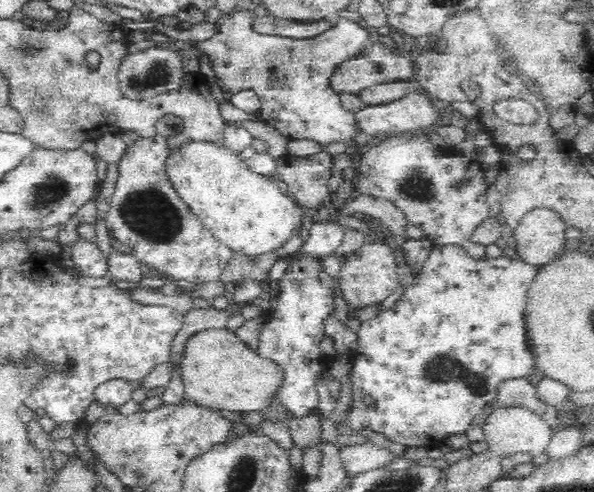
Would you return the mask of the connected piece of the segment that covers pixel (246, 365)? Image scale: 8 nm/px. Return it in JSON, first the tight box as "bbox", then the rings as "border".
{"bbox":[180,328,284,413],"border":[[[211,328],[196,332],[180,360],[184,395],[196,404],[237,413],[268,409],[277,405],[277,392],[284,384],[284,369],[274,360],[260,356],[230,329]]]}

